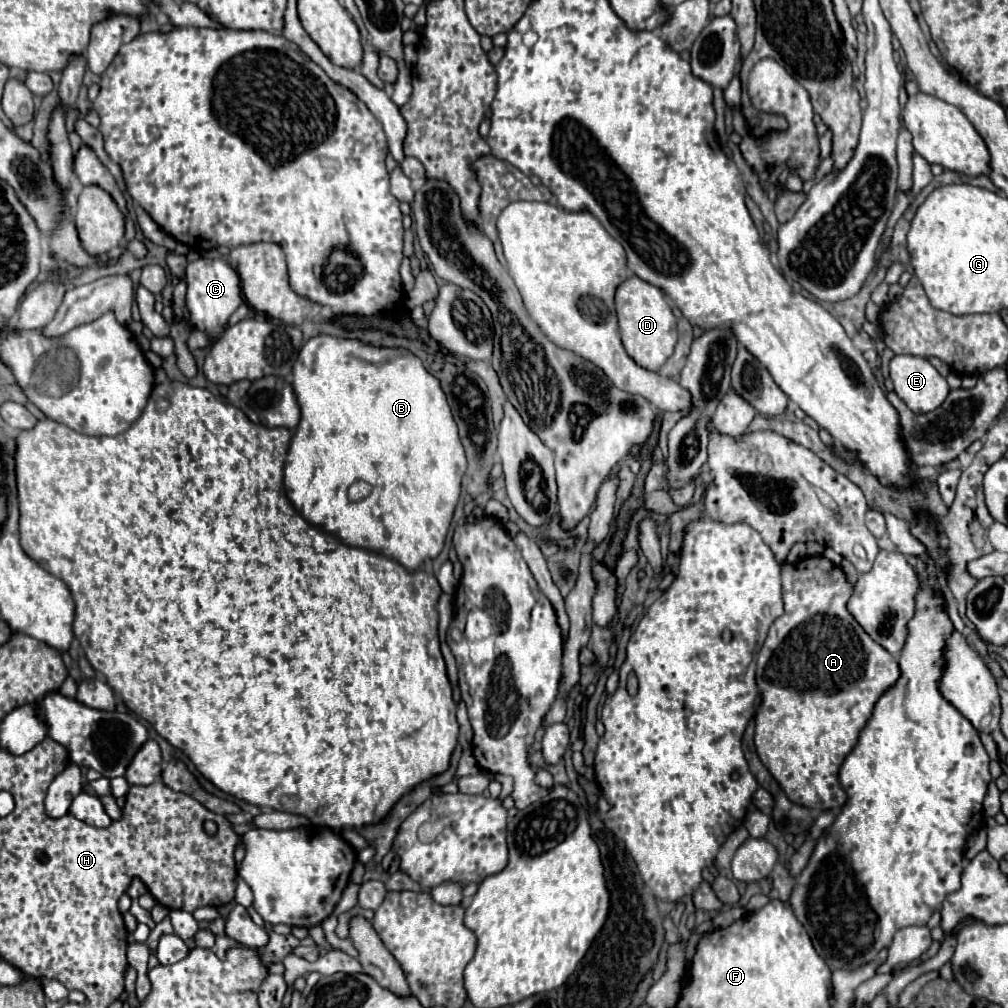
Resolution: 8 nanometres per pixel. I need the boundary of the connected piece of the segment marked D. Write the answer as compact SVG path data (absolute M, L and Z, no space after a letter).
M633 275L617 287L615 307L617 307L618 325L625 351L641 367L657 371L673 355L677 343L677 319L665 301L663 289Z

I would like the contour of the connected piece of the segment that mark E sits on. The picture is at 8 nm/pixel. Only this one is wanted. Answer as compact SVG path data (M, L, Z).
M895 355L889 363L889 377L895 385L895 393L913 413L937 409L949 393L947 381L925 357Z

